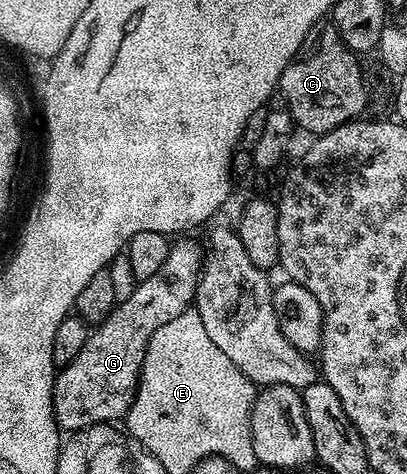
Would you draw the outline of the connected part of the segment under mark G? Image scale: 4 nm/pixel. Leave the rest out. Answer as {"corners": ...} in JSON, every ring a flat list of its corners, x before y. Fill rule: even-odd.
{"corners":[[188,239,177,240,180,242,171,246,162,267,150,279,139,282,130,299,119,302,112,314,89,332,78,355,57,372,52,406,61,430,88,429,91,425,116,423,126,417,139,387,143,353,151,335,170,319,193,308,196,300,202,257,196,254,194,242,184,240]]}

